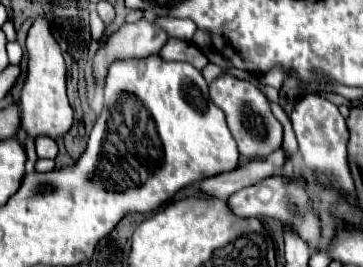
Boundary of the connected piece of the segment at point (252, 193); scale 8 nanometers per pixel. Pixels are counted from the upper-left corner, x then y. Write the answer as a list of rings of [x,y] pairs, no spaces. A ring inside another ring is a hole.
[[[268,177],[256,185],[250,185],[238,193],[234,193],[228,199],[232,211],[240,217],[274,217],[278,219],[282,225],[290,225],[294,229],[294,233],[304,239],[310,247],[310,251],[316,251],[320,245],[320,215],[316,215],[316,209],[308,197],[308,193],[304,191],[304,181],[302,179],[284,179],[284,177]]]

